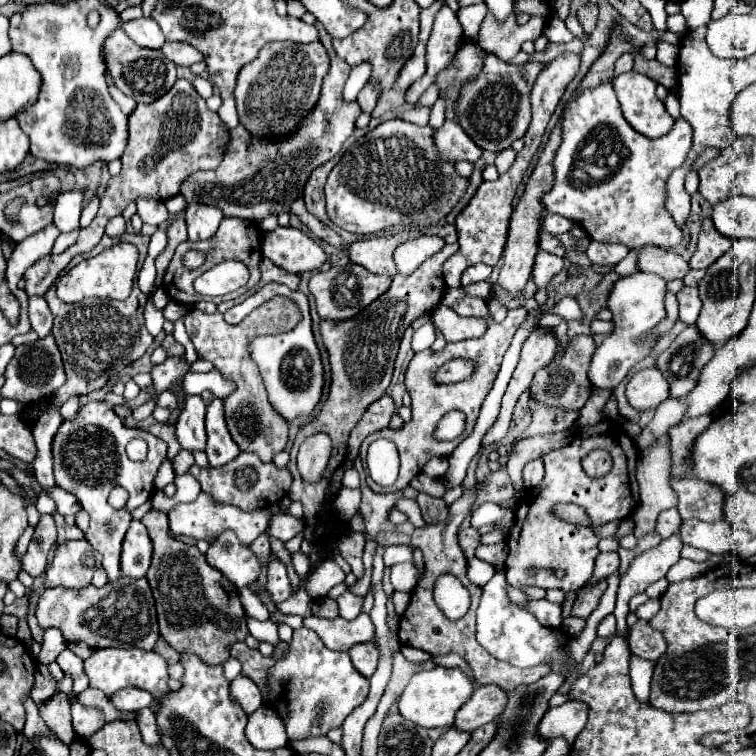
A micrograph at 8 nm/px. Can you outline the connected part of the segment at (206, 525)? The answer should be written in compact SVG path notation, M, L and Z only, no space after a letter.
M200 492L200 496L194 502L188 504L178 504L168 512L168 528L172 534L182 534L182 536L190 536L196 540L212 540L214 536L222 534L224 530L234 530L238 534L238 538L244 544L252 544L262 532L266 532L268 528L268 520L270 520L270 510L268 508L258 508L252 512L244 512L236 506L228 506L228 504L216 504L208 494Z

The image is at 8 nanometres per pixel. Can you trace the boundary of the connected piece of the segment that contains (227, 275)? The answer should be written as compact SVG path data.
M226 260L198 276L194 288L196 292L206 296L224 296L242 288L248 282L248 278L250 274L246 264L240 264L238 260Z

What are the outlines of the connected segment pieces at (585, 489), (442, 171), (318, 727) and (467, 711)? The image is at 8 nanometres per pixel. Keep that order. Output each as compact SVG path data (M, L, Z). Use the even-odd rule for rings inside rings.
M606 422L594 426L594 428L584 428L580 432L580 436L576 436L568 446L560 448L560 450L552 450L548 454L542 456L542 462L544 462L544 468L546 468L546 474L544 474L544 480L540 482L540 486L532 488L532 490L526 490L526 504L528 504L528 510L522 514L522 500L516 508L516 518L514 518L514 526L506 538L506 544L508 544L508 558L506 558L506 578L508 578L508 584L514 584L514 586L540 586L544 590L548 588L560 588L562 592L576 592L580 590L592 576L592 570L594 570L594 560L598 556L598 542L600 538L594 534L594 526L590 528L580 528L580 526L572 526L568 522L562 522L558 520L556 516L550 514L550 508L558 502L574 502L578 506L582 506L585 512L588 514L592 524L597 526L613 520L622 520L627 518L633 510L634 496L632 496L632 490L636 492L636 482L632 486L632 478L628 476L628 468L634 468L636 470L636 446L634 442L628 438L628 450L624 450L620 446L620 438L624 438L624 434L616 434ZM590 450L608 450L610 456L612 456L612 470L602 476L602 478L590 478L584 470L582 470L582 458L590 452ZM528 570L536 570L532 576L528 574Z
M402 118L386 120L374 130L368 130L358 142L354 142L340 162L332 168L324 194L326 194L326 210L330 220L348 232L376 236L390 228L400 226L436 226L440 224L458 204L458 200L466 194L468 178L462 178L454 162L446 162L440 158L438 148L434 144L434 128L430 124L416 126Z
M298 628L290 642L288 656L280 658L270 670L272 708L282 716L290 740L324 736L332 728L340 728L344 718L360 706L370 690L368 678L350 664L350 656L328 650L314 630Z
M496 684L478 686L472 694L472 700L468 700L468 704L464 704L464 708L460 708L456 714L456 726L472 732L498 718L506 702L506 692Z

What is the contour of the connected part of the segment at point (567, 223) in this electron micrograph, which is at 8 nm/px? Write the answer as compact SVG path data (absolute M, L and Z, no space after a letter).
M546 214L544 220L542 220L542 228L550 234L562 234L562 232L568 232L570 228L574 226L572 220L564 218L564 216L554 216L554 214Z

